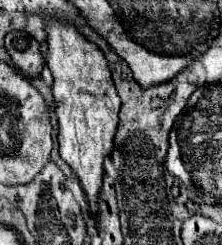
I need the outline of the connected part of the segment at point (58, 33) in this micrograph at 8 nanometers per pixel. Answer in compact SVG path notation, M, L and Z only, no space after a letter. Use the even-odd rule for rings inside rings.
M46 18L46 32L48 32L46 64L54 76L52 94L56 102L54 114L58 118L58 152L60 158L76 174L86 194L90 214L98 222L96 212L104 176L104 160L112 152L112 140L118 128L120 98L112 84L104 54L92 42L88 42L74 26L68 26L56 18Z

